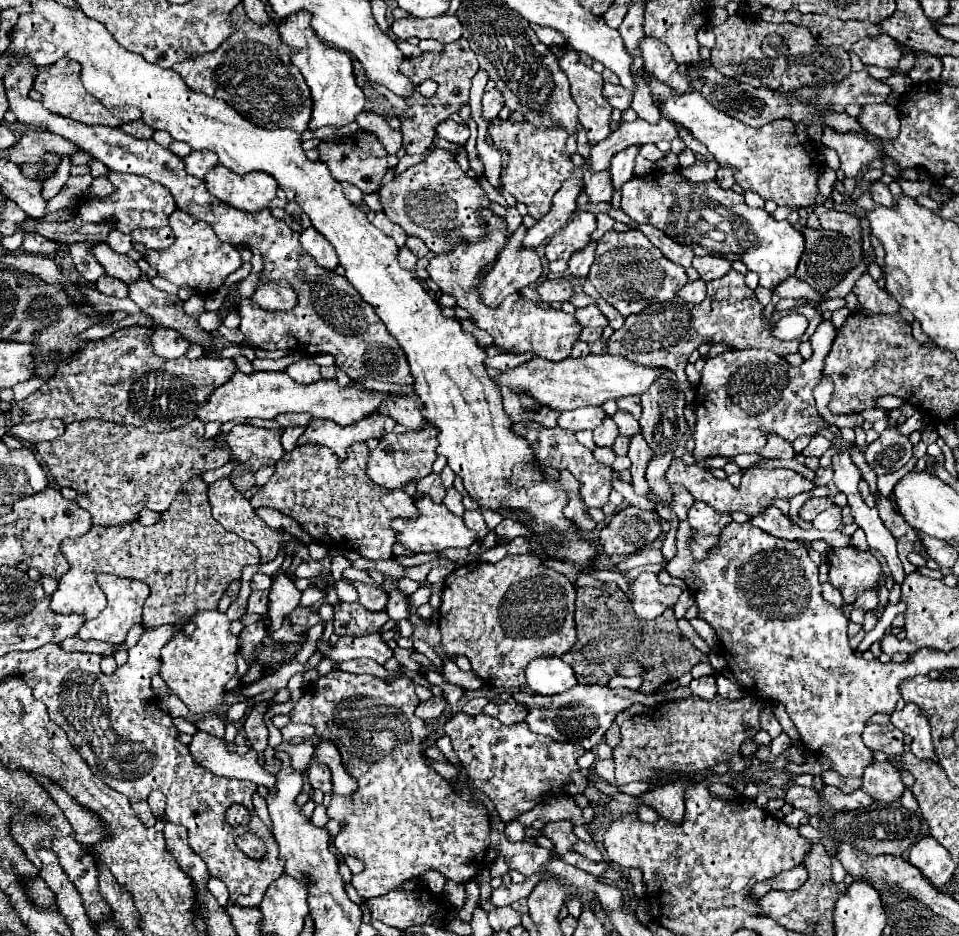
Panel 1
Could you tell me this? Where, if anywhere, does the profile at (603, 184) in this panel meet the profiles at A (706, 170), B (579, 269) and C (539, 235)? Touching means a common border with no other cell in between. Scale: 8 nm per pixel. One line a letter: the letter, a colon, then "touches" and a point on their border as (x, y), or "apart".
A: apart
B: apart
C: touches (582, 178)

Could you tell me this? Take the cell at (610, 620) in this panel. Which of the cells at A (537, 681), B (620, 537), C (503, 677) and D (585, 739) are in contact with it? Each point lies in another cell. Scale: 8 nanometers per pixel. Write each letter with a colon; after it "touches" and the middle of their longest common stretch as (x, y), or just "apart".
A: touches (567, 663)
B: apart
C: touches (574, 625)
D: touches (646, 694)

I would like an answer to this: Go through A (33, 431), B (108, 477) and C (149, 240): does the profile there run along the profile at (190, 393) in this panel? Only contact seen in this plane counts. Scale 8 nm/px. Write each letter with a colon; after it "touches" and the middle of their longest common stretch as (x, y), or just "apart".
A: touches (41, 419)
B: touches (130, 424)
C: apart

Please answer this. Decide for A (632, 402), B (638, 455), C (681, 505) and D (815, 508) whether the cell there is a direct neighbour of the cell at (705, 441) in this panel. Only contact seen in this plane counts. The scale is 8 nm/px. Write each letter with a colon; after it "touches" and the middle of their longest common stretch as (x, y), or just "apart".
A: apart
B: apart
C: apart
D: apart

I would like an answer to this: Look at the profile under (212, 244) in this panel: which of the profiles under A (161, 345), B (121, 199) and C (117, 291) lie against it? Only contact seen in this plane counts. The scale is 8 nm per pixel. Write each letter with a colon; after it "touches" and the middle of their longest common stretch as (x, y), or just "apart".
A: apart
B: touches (170, 215)
C: apart

